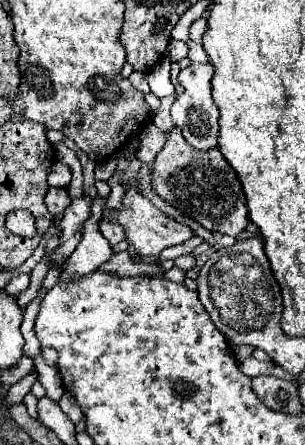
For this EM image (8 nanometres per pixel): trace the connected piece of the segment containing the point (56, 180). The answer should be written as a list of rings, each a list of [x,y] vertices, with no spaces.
[[[54,161],[50,173],[48,173],[48,183],[52,183],[54,187],[68,187],[72,179],[72,171],[68,165],[60,163],[60,161]]]

